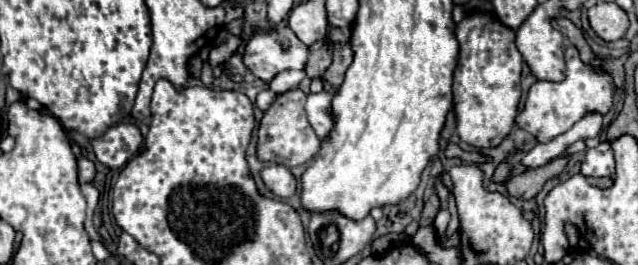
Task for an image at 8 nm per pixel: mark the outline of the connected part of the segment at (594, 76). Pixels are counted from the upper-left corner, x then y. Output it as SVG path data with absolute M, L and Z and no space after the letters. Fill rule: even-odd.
M569 45L565 49L565 81L561 83L549 83L549 81L537 81L529 89L529 97L525 103L525 109L519 113L519 127L527 133L535 135L539 143L547 143L553 137L569 131L577 121L581 121L589 113L601 113L607 115L613 107L613 71L611 71L611 57L601 57L601 67L591 69L585 61L581 61L579 51Z

